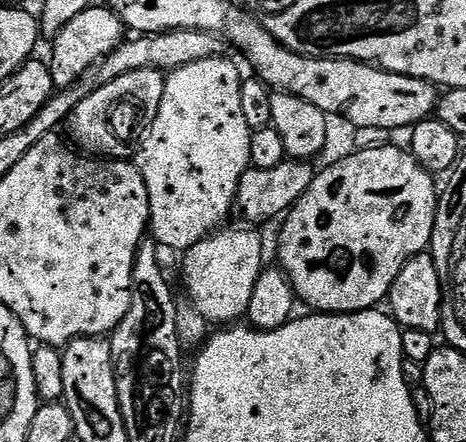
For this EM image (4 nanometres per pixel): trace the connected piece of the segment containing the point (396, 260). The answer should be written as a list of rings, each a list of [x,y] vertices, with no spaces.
[[[383,146],[370,149],[362,149],[353,151],[353,156],[348,156],[345,160],[340,160],[337,164],[329,166],[325,172],[317,171],[312,178],[312,184],[306,190],[306,194],[302,194],[300,201],[290,209],[283,217],[284,225],[280,228],[280,260],[279,267],[288,273],[292,280],[292,288],[296,292],[297,297],[301,301],[304,300],[309,304],[309,309],[315,310],[320,314],[347,314],[349,312],[366,312],[375,309],[377,306],[385,303],[386,297],[390,289],[394,286],[394,278],[398,278],[398,274],[402,270],[402,266],[406,266],[406,262],[410,262],[410,258],[414,258],[419,252],[425,251],[432,243],[432,231],[434,230],[434,222],[436,221],[436,202],[438,199],[438,184],[434,181],[433,173],[427,172],[424,167],[417,162],[411,151],[400,148],[392,148],[393,146]]]

